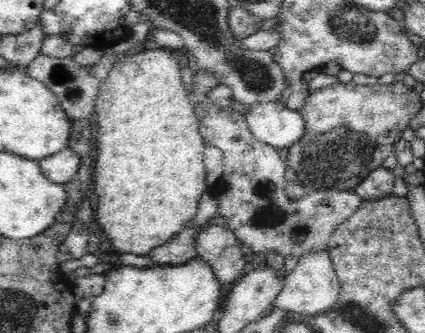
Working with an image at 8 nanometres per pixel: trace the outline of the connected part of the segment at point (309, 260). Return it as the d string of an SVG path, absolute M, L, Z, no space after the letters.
M326 249L302 255L295 269L284 277L284 284L272 305L274 309L295 312L301 316L314 316L332 310L340 294L340 282Z

